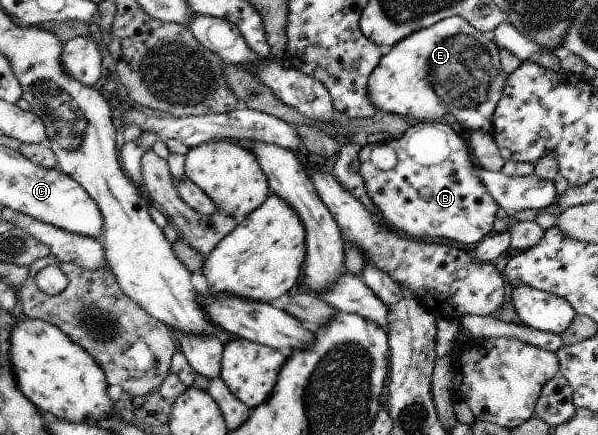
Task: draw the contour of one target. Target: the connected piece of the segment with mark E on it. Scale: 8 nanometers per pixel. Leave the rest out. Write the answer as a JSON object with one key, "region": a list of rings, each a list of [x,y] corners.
{"region":[[[459,16],[448,17],[431,27],[412,33],[397,45],[384,52],[379,65],[370,73],[366,91],[370,105],[379,111],[403,116],[412,122],[432,122],[438,115],[452,114],[459,120],[464,131],[492,132],[492,115],[498,101],[502,98],[504,83],[507,79],[492,36],[477,31],[470,23]]]}

